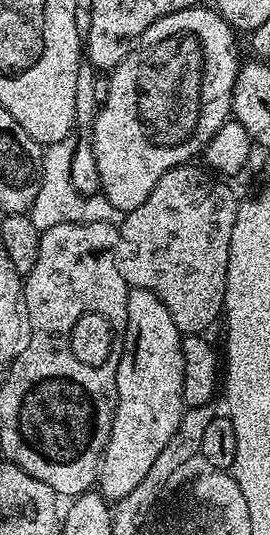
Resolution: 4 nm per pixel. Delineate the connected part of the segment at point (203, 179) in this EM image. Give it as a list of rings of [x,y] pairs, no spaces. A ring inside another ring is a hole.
[[[188,163],[165,171],[165,175],[157,179],[157,187],[149,191],[149,199],[145,199],[145,203],[141,203],[141,207],[132,213],[126,214],[123,224],[118,226],[117,260],[121,275],[130,288],[153,291],[153,295],[165,303],[169,315],[173,315],[173,323],[177,323],[183,335],[206,334],[206,329],[215,320],[220,320],[229,267],[229,239],[233,235],[233,223],[240,206],[226,180],[214,181],[215,177],[206,168],[198,169],[197,166]]]

